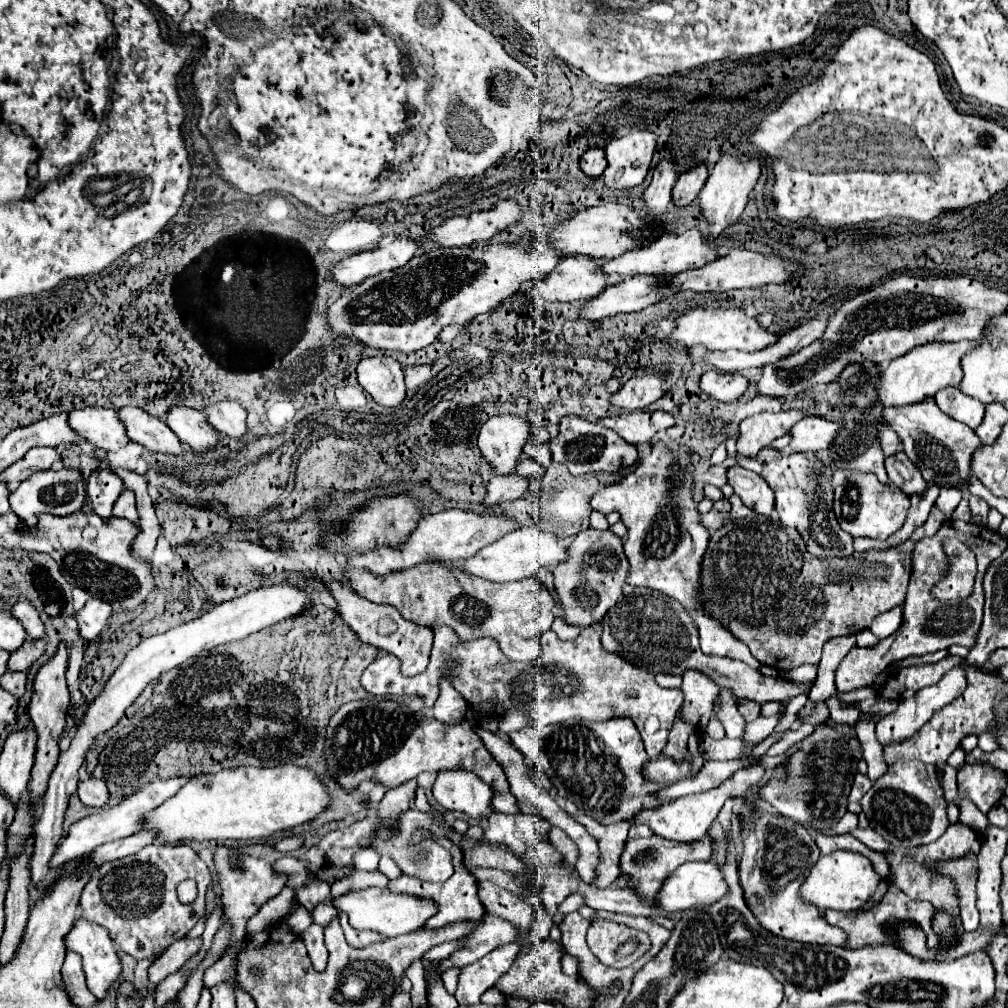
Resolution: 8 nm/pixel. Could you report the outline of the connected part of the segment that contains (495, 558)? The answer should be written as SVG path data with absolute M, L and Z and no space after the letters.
M536 524L522 526L500 540L484 546L480 552L476 552L472 558L464 562L464 570L492 580L492 582L510 582L510 580L524 580L534 574L538 574L538 568L554 568L558 562L568 560L568 550L562 544L562 538L558 538L554 532L544 532Z

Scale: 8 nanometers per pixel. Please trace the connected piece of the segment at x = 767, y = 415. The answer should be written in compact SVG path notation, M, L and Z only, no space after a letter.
M780 410L780 412L760 412L740 422L738 452L744 456L756 456L760 448L768 446L776 438L788 434L788 428L804 418L802 410Z

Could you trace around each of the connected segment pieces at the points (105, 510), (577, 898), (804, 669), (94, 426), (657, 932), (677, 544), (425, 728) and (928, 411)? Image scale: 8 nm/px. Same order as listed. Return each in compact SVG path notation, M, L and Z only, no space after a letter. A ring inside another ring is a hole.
M94 470L88 478L88 498L94 502L94 514L108 520L112 516L112 504L118 500L124 484L120 476L108 470Z
M572 894L568 896L562 904L560 904L558 911L564 915L577 911L584 905L584 899L580 894Z
M803 664L797 668L794 668L789 671L785 671L783 675L796 683L802 682L807 683L810 682L814 685L817 676L817 666L811 664Z
M86 406L72 410L68 412L68 424L76 428L76 432L80 432L86 442L106 452L118 452L128 442L124 424L118 420L116 410L112 408Z
M614 914L614 920L618 923L623 923L626 926L632 926L632 928L640 928L644 932L650 934L650 940L652 940L652 948L650 952L646 954L648 960L652 960L659 952L660 948L668 942L668 936L670 936L670 930L666 930L664 926L660 926L658 922L650 920L650 918L632 918L632 916L626 916L626 914Z
M662 442L652 446L652 452L644 456L632 472L620 480L600 488L592 496L592 508L604 514L618 512L628 528L628 538L624 540L624 552L630 562L628 584L646 586L658 590L670 598L676 598L694 616L700 632L700 648L706 654L728 656L746 662L750 668L760 668L762 664L752 658L746 644L736 640L722 624L706 616L706 612L696 602L700 560L708 546L708 528L700 524L698 504L694 502L694 464L688 446L678 444L678 450L670 450Z
M392 700L344 704L328 724L324 756L330 774L346 790L352 790L362 780L376 780L390 788L416 778L424 771L465 769L494 788L492 808L496 812L518 812L516 798L510 794L502 766L484 748L468 722L444 724L422 712L410 712L406 706Z
M924 400L920 404L910 404L904 408L882 406L882 420L894 428L904 446L904 452L920 468L926 482L964 488L964 482L970 478L972 452L982 444L972 428L940 412L934 400Z

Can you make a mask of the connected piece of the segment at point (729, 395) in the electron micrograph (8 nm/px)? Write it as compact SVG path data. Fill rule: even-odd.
M708 370L700 376L700 390L720 402L738 400L748 388L748 380L738 372Z

